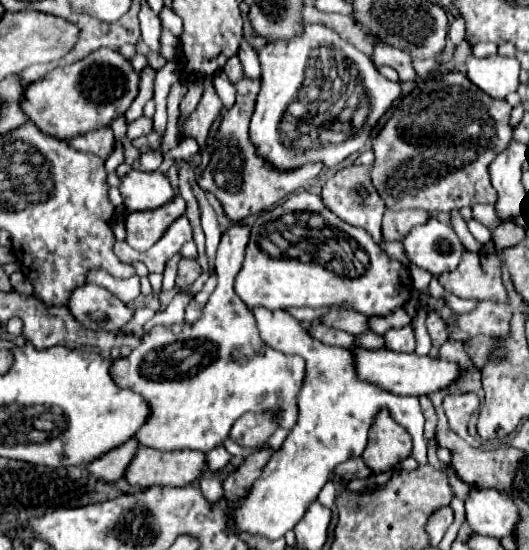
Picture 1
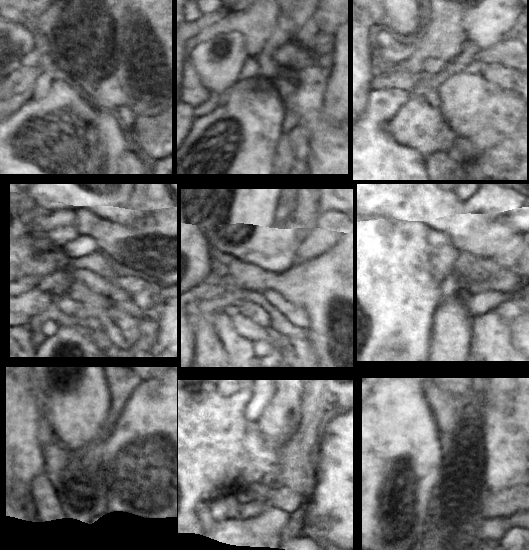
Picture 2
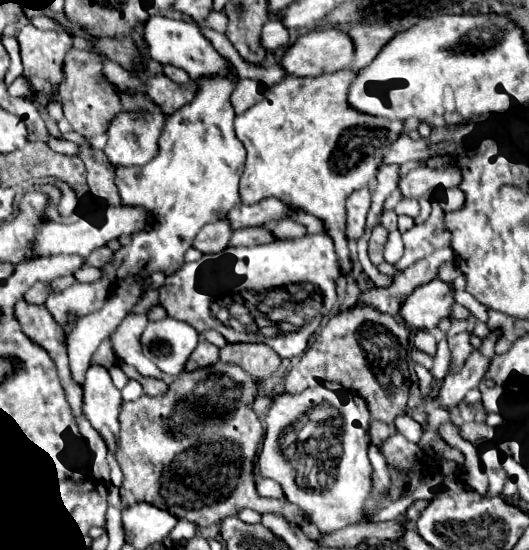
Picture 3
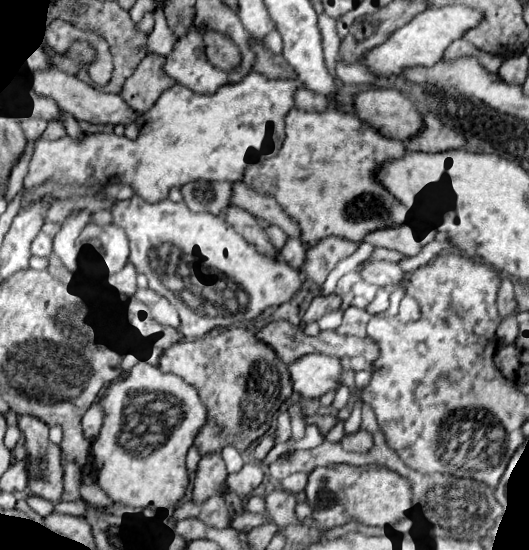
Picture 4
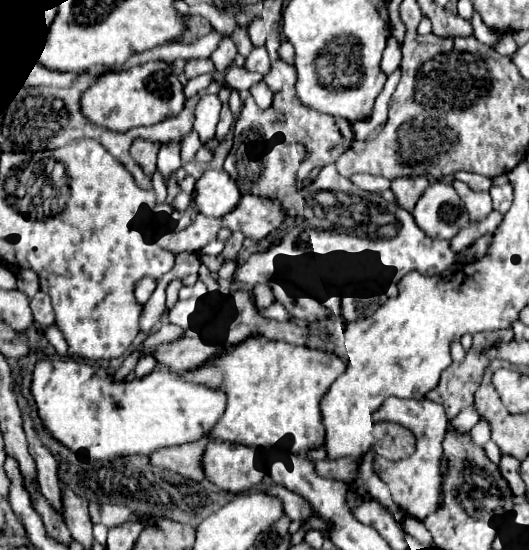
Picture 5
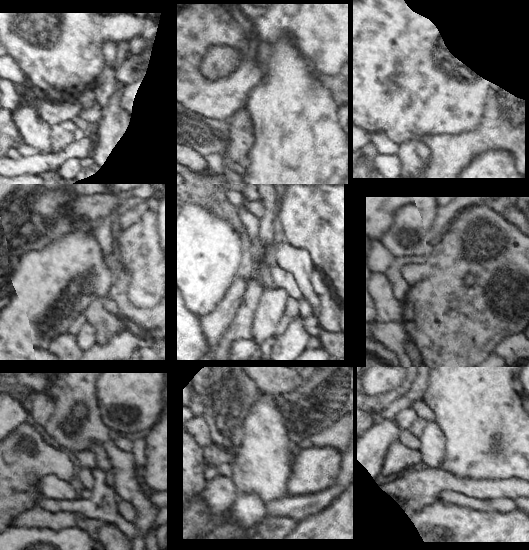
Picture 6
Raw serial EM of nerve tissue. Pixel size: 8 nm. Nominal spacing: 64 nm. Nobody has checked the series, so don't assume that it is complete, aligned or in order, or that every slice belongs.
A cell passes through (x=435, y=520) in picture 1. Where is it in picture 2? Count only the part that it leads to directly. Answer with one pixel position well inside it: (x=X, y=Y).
(x=497, y=73)

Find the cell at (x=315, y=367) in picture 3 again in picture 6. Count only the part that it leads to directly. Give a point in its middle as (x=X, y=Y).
(x=21, y=458)

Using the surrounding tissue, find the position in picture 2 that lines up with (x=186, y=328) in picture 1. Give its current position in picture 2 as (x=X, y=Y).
(x=313, y=325)

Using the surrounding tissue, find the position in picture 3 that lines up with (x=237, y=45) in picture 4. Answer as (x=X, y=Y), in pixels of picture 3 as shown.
(x=148, y=100)

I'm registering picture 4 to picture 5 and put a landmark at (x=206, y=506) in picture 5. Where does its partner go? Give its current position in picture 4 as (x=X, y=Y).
(x=418, y=82)

